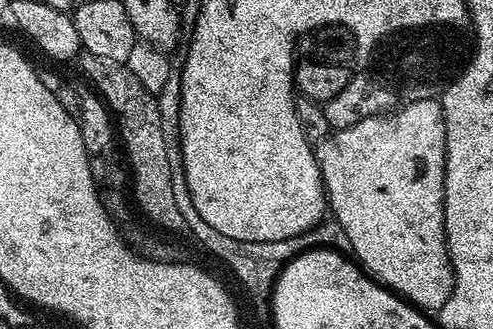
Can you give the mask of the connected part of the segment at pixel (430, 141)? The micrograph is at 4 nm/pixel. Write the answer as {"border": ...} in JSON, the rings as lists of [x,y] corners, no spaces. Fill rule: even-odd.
{"border":[[[437,97],[418,98],[403,110],[377,114],[352,124],[352,128],[333,131],[316,146],[316,153],[329,213],[344,227],[349,249],[354,249],[353,257],[381,285],[407,302],[437,311],[452,292],[455,268],[450,263],[444,228],[446,129],[441,101]]]}

